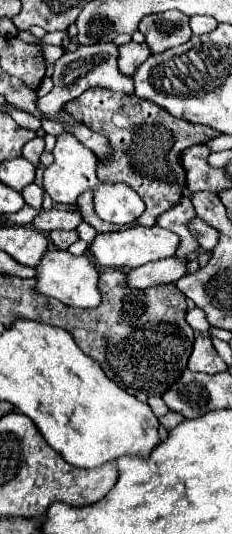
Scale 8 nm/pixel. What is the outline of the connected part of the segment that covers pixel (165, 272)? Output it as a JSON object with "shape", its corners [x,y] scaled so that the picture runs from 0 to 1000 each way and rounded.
{"shape":[[[776,481],[655,489],[621,500],[586,500],[552,507],[552,534],[569,541],[638,541],[690,530],[759,530],[776,519],[810,511],[810,489],[776,489]]]}

